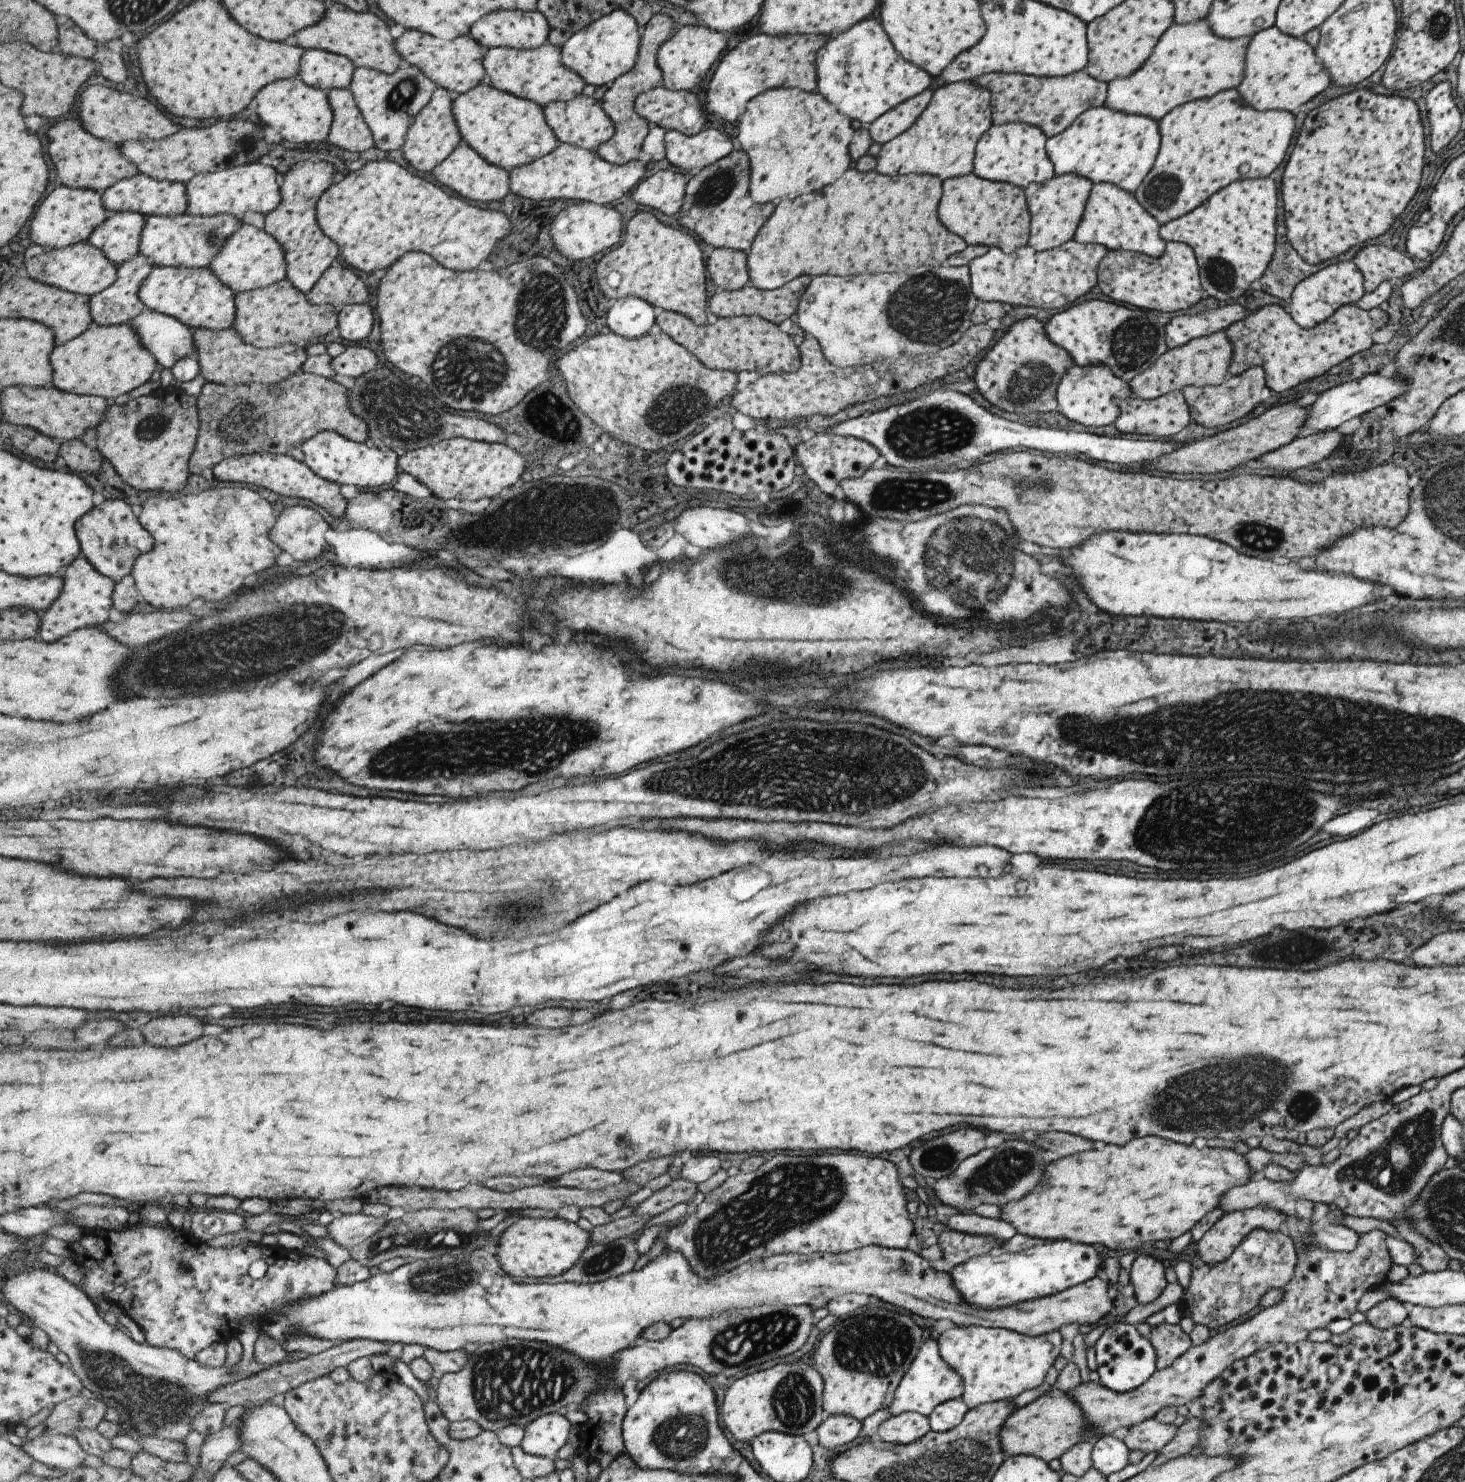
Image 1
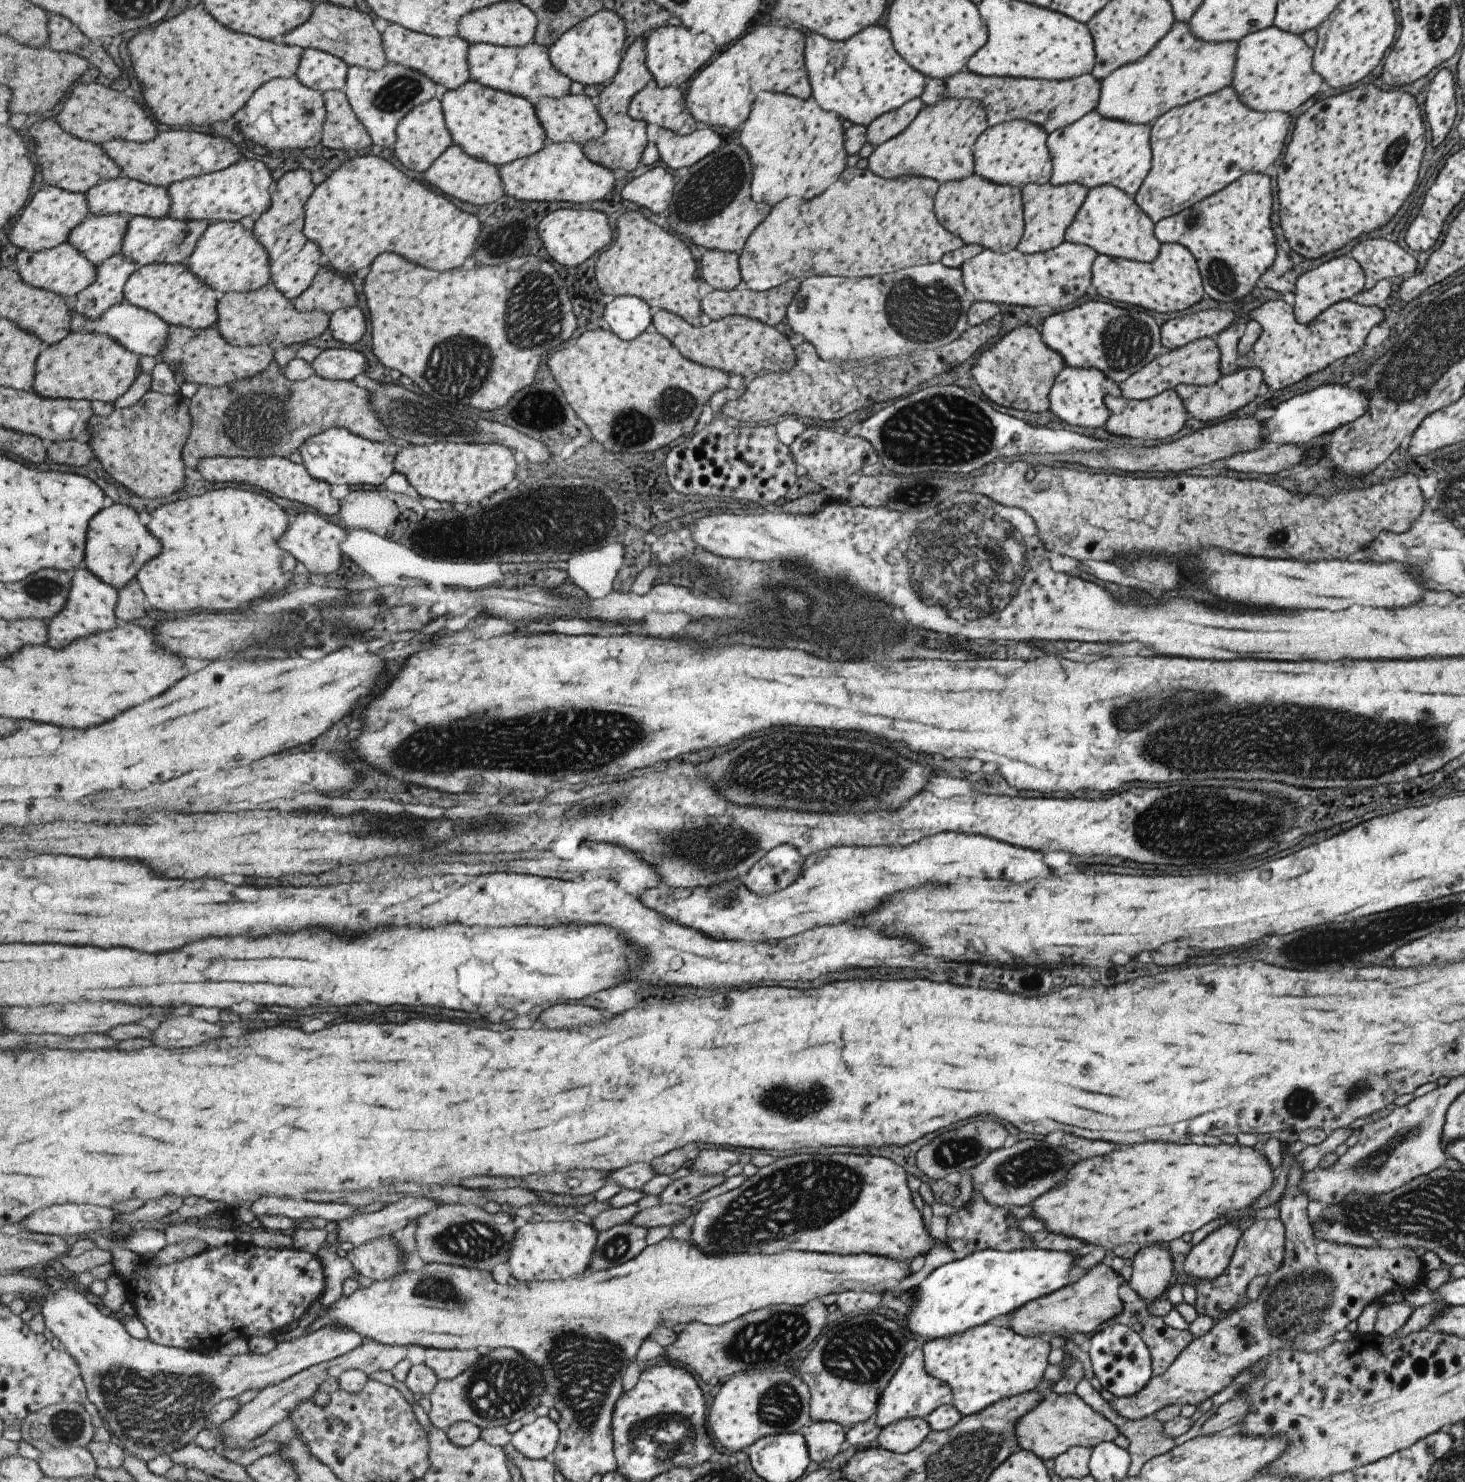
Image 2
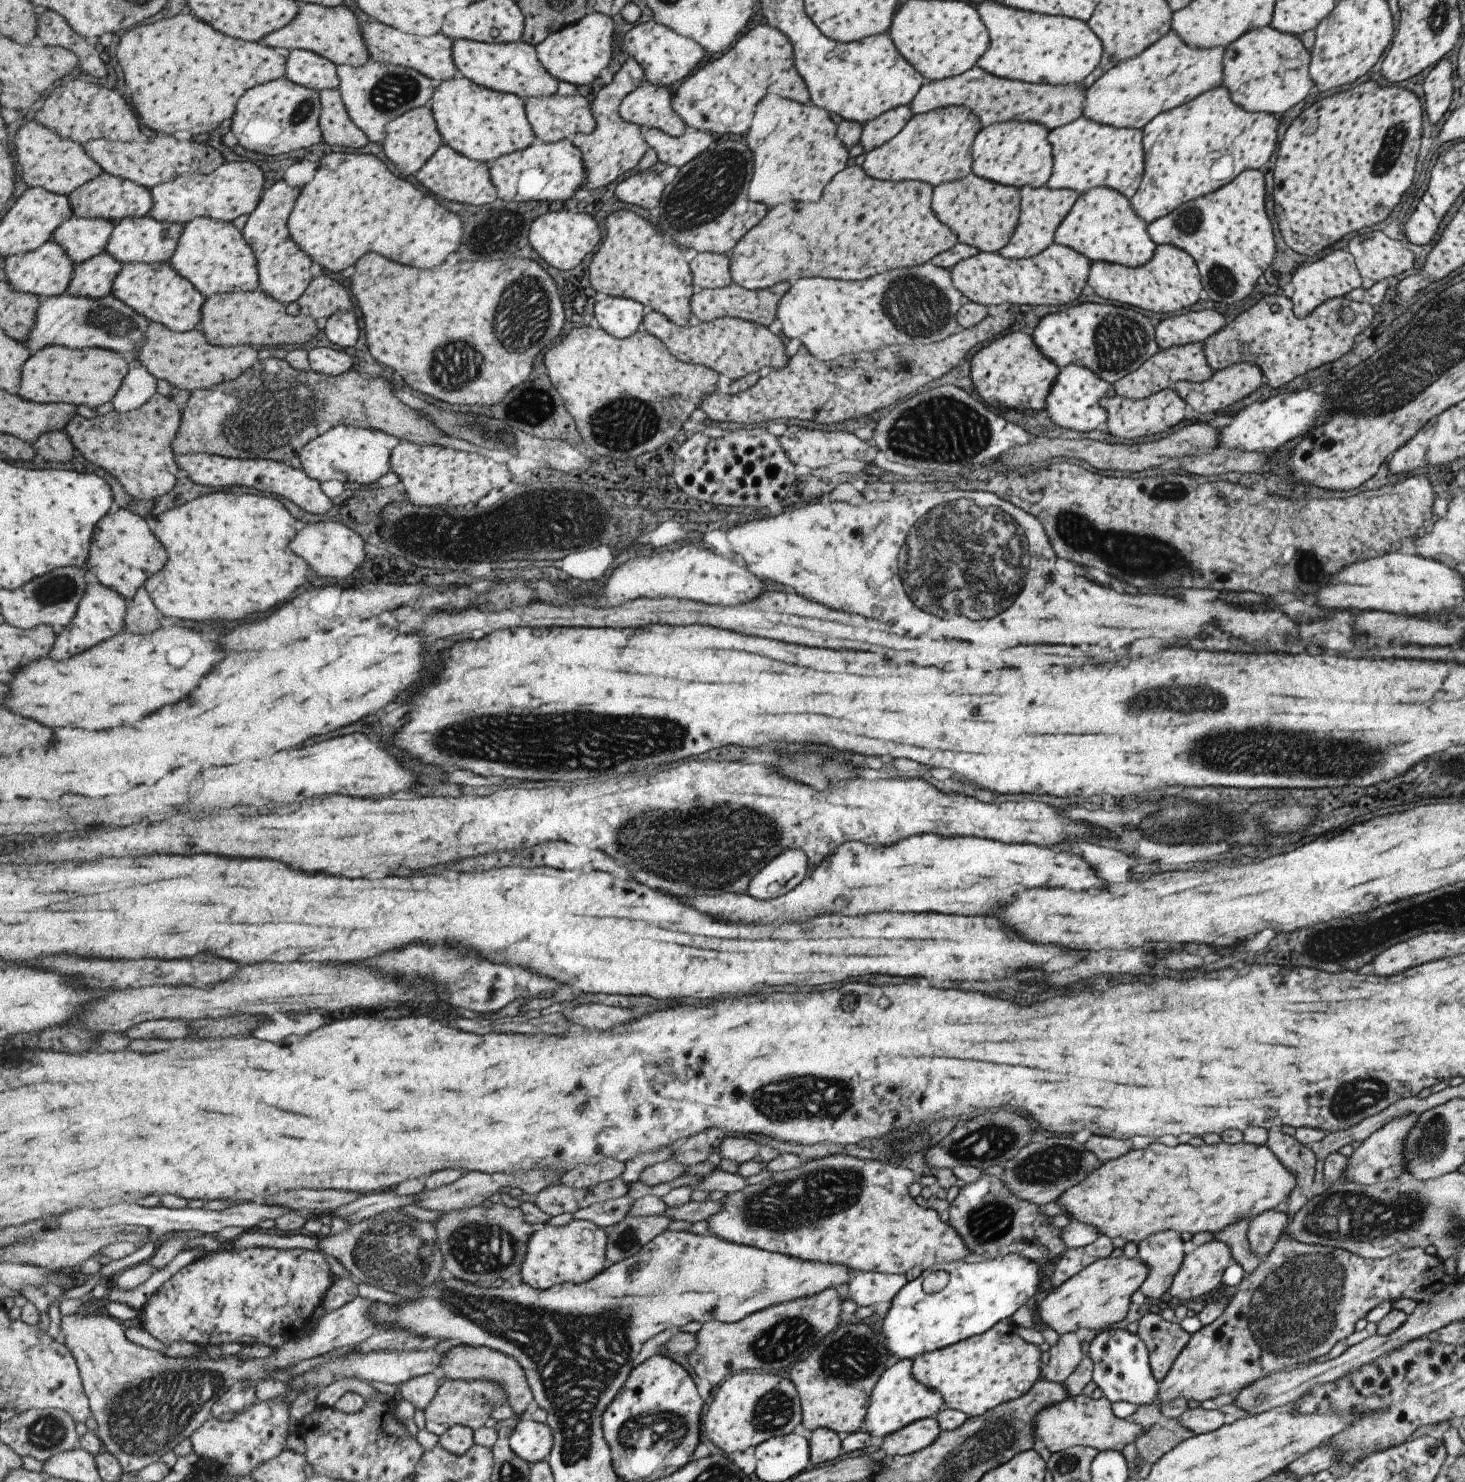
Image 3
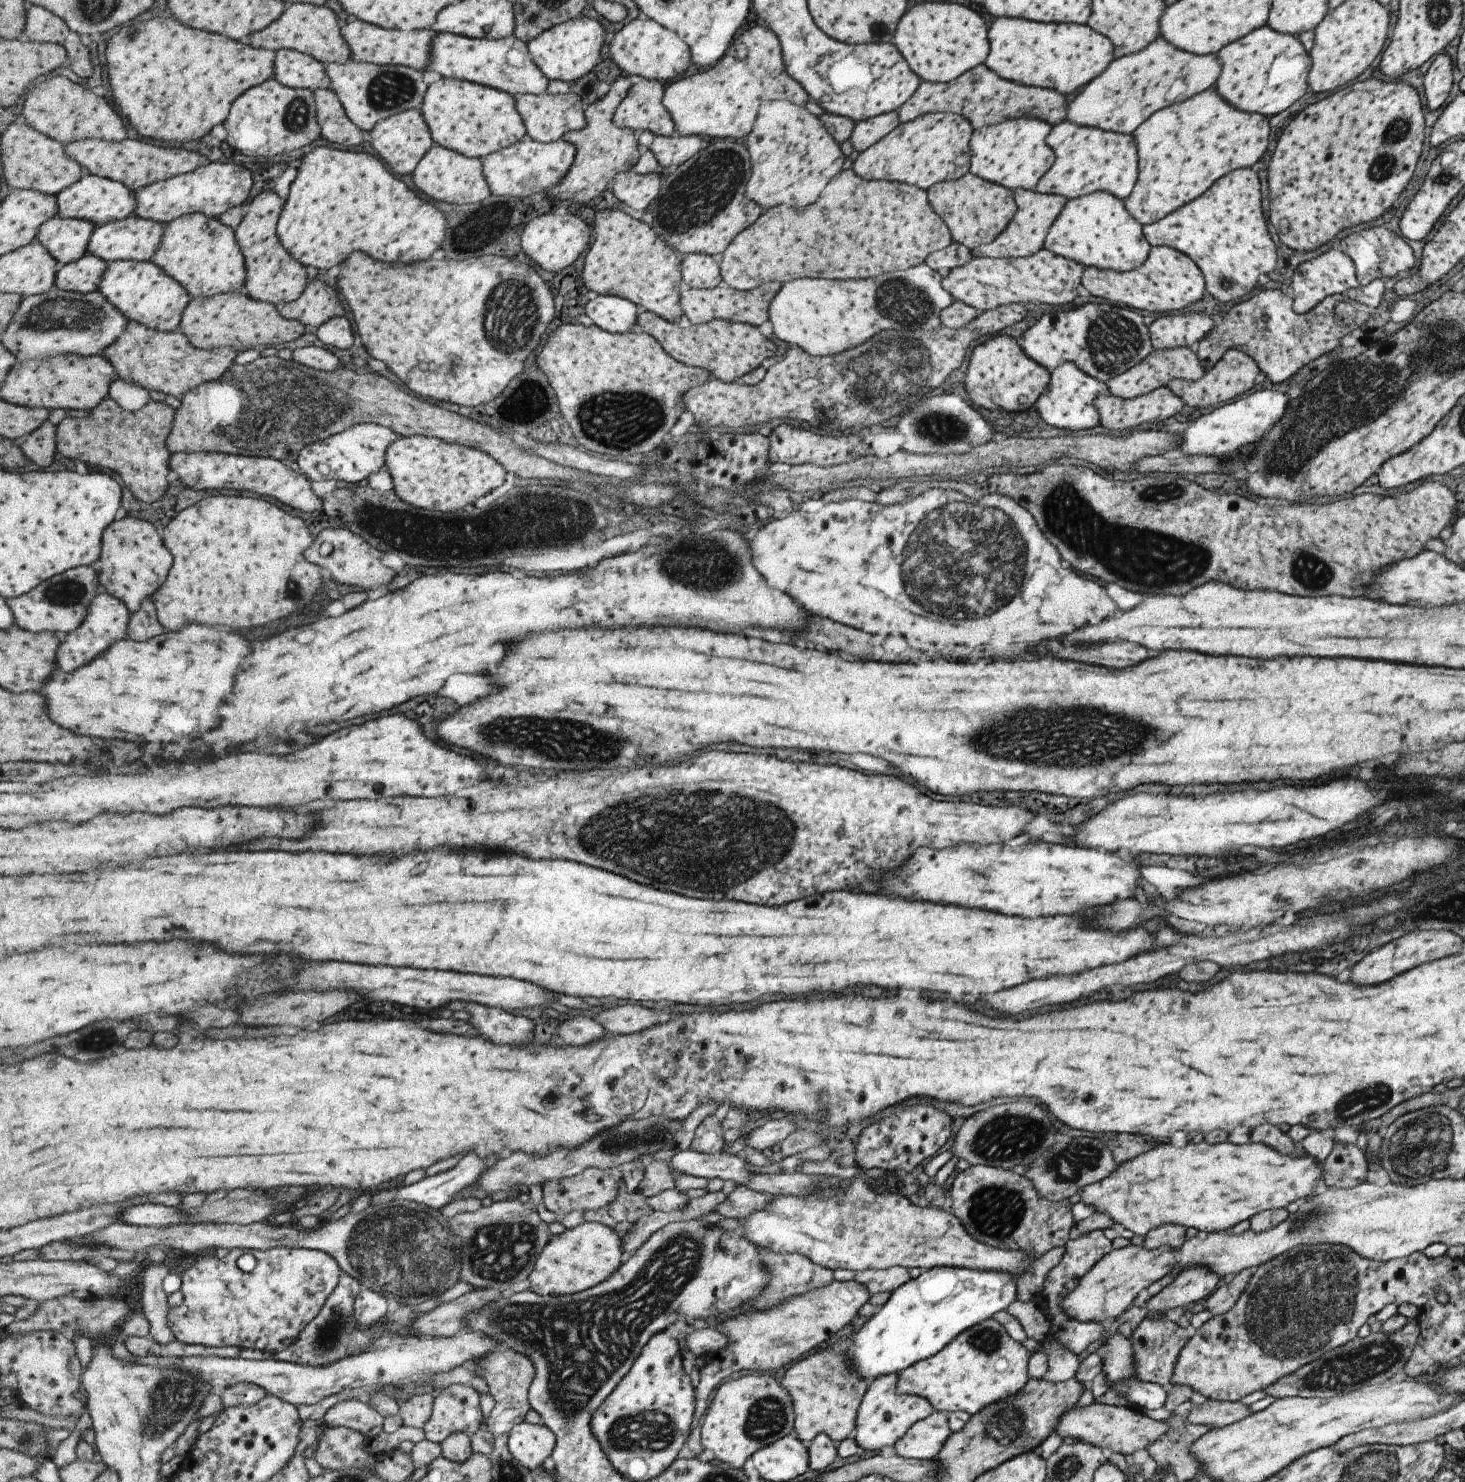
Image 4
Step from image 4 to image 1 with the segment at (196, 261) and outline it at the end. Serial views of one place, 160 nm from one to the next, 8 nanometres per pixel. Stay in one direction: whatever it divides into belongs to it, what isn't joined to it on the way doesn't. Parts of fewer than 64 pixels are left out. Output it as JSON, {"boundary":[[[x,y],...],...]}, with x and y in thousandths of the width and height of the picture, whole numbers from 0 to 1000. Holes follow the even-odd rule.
{"boundary":[[[166,151],[158,161],[156,161],[152,169],[143,179],[147,185],[162,198],[167,196],[182,194],[190,191],[197,186],[197,175],[193,166],[181,155]]]}

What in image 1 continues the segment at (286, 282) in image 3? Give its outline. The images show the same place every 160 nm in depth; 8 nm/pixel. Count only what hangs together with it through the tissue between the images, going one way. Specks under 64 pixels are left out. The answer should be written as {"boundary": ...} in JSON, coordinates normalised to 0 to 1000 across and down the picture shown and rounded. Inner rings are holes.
{"boundary":[[[208,108],[203,109],[192,120],[192,138],[181,146],[181,157],[184,157],[195,170],[197,186],[205,197],[210,198],[216,190],[233,174],[233,167],[226,162],[216,150],[216,138],[219,132],[227,126],[230,113],[226,109]]]}

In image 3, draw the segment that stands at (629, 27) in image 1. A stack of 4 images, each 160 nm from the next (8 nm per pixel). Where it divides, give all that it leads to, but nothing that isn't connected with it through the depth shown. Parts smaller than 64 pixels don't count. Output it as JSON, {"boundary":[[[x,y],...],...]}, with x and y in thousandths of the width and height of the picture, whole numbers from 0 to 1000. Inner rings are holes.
{"boundary":[[[402,8],[399,13],[395,13],[383,21],[375,24],[371,29],[368,30],[367,36],[372,47],[382,55],[386,55],[392,58],[402,57],[409,53],[409,50],[417,40],[417,24],[418,15],[416,11],[409,8]]]}

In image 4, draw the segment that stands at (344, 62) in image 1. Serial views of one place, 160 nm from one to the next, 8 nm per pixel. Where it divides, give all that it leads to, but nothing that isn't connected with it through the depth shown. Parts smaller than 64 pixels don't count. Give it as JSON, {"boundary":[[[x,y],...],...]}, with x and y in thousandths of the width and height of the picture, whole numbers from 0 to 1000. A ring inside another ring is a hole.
{"boundary":[[[192,33],[188,38],[188,50],[192,57],[216,61],[226,60],[223,44],[214,38],[200,33]]]}

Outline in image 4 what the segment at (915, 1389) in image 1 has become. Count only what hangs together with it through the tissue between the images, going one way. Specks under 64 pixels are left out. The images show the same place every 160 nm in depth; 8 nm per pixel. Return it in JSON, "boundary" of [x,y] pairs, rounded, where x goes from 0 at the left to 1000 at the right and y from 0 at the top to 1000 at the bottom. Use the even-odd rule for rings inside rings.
{"boundary":[[[613,926],[600,928],[591,937],[587,948],[585,949],[583,972],[590,978],[600,978],[603,976],[610,976],[627,958],[634,955],[638,952],[633,945],[627,941],[613,940],[612,933]]]}

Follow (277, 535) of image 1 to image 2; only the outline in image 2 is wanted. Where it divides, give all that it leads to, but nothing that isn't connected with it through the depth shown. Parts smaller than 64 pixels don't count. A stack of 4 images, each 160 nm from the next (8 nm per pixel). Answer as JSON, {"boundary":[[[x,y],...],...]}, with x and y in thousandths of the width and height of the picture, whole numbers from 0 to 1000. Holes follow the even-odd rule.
{"boundary":[[[207,345],[201,348],[199,356],[191,363],[192,370],[200,373],[212,387],[216,388],[227,387],[231,385],[234,378],[234,367],[238,359],[233,355],[222,351],[216,345]]]}

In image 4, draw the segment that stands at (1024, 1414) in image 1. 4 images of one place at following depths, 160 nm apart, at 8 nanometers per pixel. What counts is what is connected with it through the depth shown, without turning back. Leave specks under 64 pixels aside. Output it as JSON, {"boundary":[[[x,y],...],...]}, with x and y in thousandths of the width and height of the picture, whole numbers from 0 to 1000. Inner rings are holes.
{"boundary":[[[746,945],[742,949],[732,948],[724,955],[719,962],[723,970],[730,973],[738,972],[750,976],[755,980],[772,982],[775,978],[783,977],[797,965],[794,959],[788,959],[769,947],[767,949],[756,948]]]}

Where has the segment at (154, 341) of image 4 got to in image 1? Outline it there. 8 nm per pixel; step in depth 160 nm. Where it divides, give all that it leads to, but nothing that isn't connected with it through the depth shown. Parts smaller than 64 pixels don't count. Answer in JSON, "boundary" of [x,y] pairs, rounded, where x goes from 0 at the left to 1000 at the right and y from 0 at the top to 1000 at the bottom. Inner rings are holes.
{"boundary":[[[158,221],[147,223],[145,222],[132,222],[132,229],[134,238],[133,239],[137,246],[137,252],[142,258],[160,260],[162,259],[181,258],[188,260],[205,251],[205,247],[211,240],[208,235],[201,232],[179,235],[169,231]]]}

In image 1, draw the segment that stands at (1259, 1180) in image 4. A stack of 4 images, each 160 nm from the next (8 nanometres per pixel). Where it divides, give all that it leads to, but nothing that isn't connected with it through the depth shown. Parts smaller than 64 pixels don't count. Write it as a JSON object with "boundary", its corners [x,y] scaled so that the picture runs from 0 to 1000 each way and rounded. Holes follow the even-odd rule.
{"boundary":[[[782,767],[771,769],[767,773],[754,772],[753,776],[742,776],[716,784],[709,795],[711,798],[705,800],[705,804],[697,810],[682,814],[682,823],[689,825],[695,833],[713,838],[724,836],[743,841],[752,839],[762,844],[775,844],[782,838],[799,837],[812,831],[821,821],[831,815],[833,807],[839,804],[839,802],[851,799],[854,793],[851,783],[842,775],[817,776],[816,773]]]}

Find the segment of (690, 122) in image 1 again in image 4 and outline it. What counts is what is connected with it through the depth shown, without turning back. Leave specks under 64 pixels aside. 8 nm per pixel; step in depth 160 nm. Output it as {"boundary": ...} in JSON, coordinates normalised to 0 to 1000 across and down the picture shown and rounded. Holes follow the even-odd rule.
{"boundary":[[[438,53],[424,67],[418,80],[431,88],[443,88],[453,92],[461,90],[459,80],[453,71],[453,59],[448,53]]]}

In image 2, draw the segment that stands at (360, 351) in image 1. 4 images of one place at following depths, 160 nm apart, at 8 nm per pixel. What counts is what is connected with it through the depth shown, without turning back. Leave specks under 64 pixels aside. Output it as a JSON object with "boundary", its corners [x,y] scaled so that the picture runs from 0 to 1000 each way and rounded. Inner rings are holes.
{"boundary":[[[241,235],[220,236],[213,246],[216,253],[227,256],[241,256],[252,248],[249,240]]]}

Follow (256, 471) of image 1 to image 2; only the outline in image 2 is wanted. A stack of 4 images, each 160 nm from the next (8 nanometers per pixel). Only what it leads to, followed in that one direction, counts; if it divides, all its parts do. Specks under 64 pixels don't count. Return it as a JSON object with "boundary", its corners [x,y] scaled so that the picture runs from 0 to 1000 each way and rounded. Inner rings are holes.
{"boundary":[[[185,307],[184,308],[155,308],[148,308],[140,309],[134,313],[134,317],[141,325],[160,325],[175,328],[182,332],[190,334],[198,338],[203,338],[210,341],[214,341],[218,345],[222,347],[231,347],[233,338],[226,333],[226,328],[217,324],[210,318],[208,313],[201,313],[197,309]]]}

